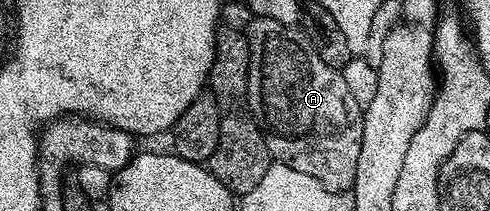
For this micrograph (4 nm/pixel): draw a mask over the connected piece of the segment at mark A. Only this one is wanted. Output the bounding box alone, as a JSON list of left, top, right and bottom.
[246,17,364,191]

